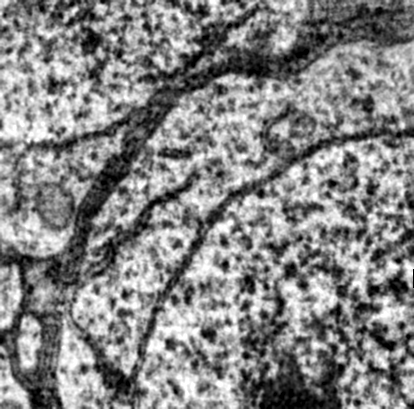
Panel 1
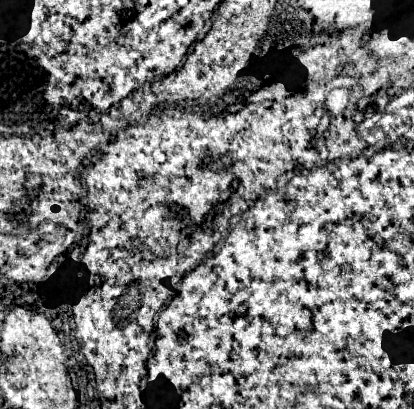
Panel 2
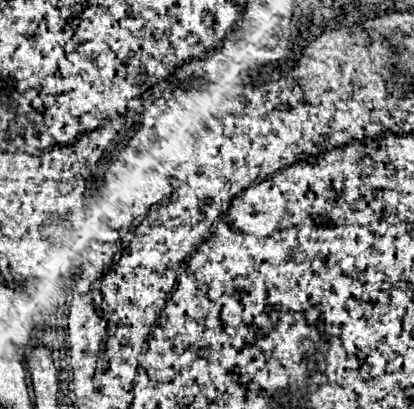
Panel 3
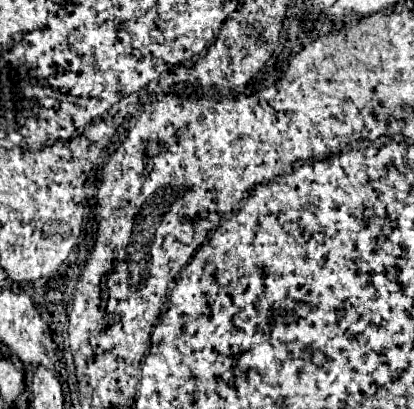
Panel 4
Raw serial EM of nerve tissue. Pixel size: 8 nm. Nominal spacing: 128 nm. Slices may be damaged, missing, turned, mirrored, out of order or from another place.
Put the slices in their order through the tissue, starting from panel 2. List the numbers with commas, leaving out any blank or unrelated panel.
2, 4, 3, 1

